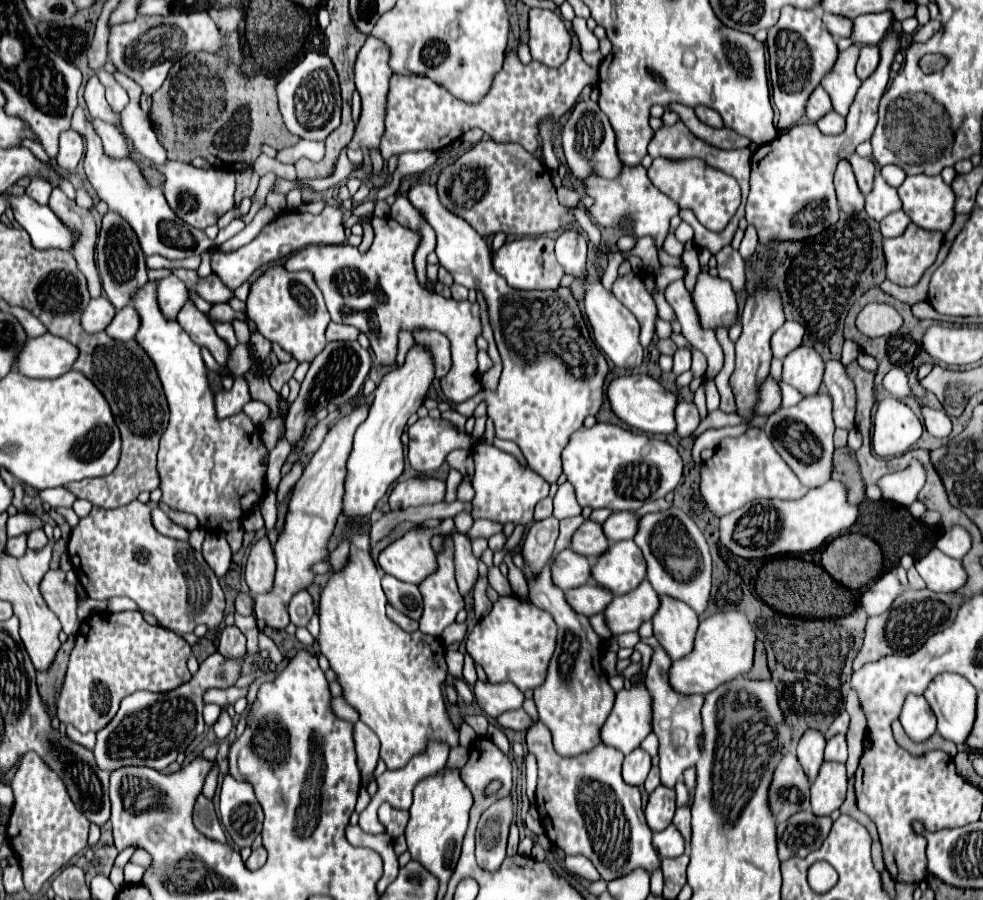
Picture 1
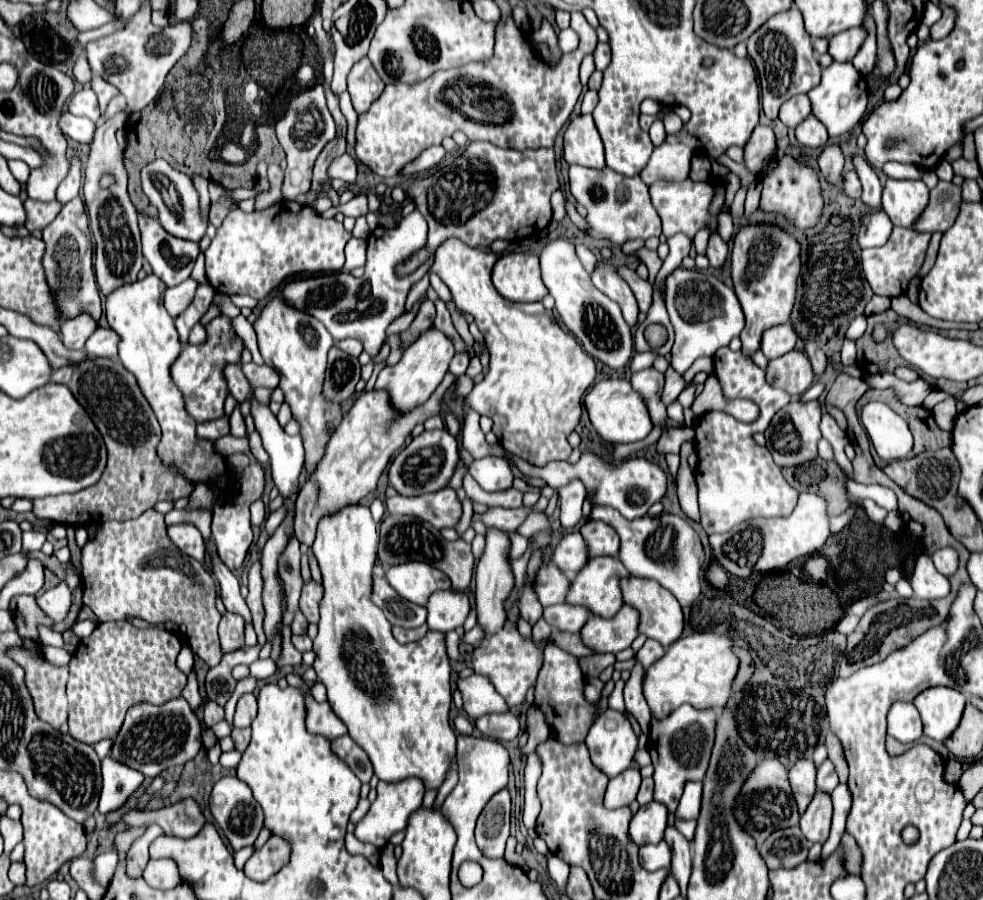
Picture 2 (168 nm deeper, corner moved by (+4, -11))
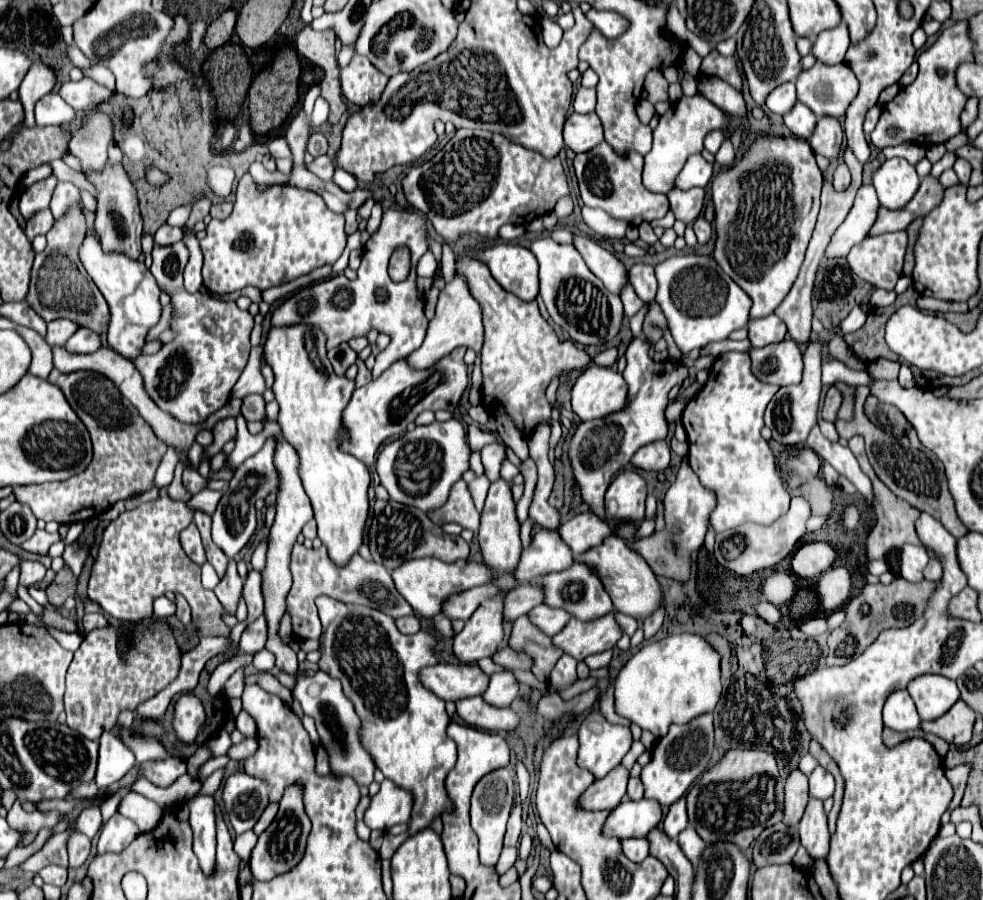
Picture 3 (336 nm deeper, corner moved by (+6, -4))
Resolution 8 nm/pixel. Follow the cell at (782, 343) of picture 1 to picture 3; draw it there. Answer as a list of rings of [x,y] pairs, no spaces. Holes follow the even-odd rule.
[[[775,314],[759,318],[759,320],[749,320],[749,340],[755,348],[775,344],[783,340],[785,334],[787,334],[787,326]]]

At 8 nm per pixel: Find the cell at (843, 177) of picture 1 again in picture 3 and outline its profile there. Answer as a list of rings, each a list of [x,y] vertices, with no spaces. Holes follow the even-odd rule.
[[[819,118],[817,128],[809,140],[813,152],[825,158],[837,158],[843,146],[843,128],[835,118]]]

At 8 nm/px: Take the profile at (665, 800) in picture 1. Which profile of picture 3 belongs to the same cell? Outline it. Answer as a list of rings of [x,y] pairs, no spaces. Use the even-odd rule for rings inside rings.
[[[625,800],[621,802],[611,816],[607,818],[605,832],[609,836],[619,838],[643,838],[649,830],[653,830],[663,818],[661,804],[655,804],[653,800]]]

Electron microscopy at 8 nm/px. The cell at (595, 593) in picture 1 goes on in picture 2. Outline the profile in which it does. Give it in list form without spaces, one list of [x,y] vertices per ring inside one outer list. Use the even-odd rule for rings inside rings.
[[[561,603],[561,605],[547,607],[543,611],[543,619],[551,627],[557,627],[559,631],[579,633],[581,627],[585,625],[585,621],[589,619],[589,611],[585,611],[585,607],[569,607],[569,605]]]

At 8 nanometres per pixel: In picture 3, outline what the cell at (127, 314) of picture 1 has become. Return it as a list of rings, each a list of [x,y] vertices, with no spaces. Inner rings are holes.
[[[79,328],[65,344],[69,352],[79,352],[79,354],[91,354],[101,346],[101,336],[97,332],[91,332],[89,328]]]

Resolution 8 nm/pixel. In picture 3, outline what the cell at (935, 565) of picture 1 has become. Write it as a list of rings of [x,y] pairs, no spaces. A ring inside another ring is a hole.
[[[905,544],[901,548],[901,576],[909,582],[921,582],[923,580],[923,568],[929,562],[929,554],[921,546]]]

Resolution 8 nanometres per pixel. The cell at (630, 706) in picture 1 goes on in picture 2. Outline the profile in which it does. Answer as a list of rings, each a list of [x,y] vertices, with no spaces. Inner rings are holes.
[[[607,709],[591,725],[585,739],[593,765],[609,779],[629,769],[637,751],[637,737],[623,713]]]

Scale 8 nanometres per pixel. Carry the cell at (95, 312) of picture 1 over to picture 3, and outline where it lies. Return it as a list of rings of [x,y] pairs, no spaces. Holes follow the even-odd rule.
[[[59,318],[59,320],[51,320],[47,324],[47,344],[49,346],[63,346],[71,334],[77,332],[77,324],[73,320],[67,318]]]

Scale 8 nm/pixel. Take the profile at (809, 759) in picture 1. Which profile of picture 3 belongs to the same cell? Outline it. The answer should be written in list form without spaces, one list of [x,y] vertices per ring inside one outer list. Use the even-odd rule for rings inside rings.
[[[793,770],[785,780],[785,818],[783,822],[793,826],[799,824],[803,810],[809,800],[807,776],[801,770]]]

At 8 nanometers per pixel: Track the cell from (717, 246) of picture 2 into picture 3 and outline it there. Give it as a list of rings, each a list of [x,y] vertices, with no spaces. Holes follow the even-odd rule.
[[[701,216],[695,220],[693,230],[695,230],[695,234],[697,234],[699,244],[707,244],[707,242],[711,240],[711,236],[713,236],[713,228],[711,228],[711,224],[709,224],[705,218],[701,218]]]

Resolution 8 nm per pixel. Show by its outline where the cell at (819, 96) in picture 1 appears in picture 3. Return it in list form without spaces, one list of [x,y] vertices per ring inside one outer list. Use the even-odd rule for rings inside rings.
[[[787,82],[787,84],[781,84],[779,88],[775,88],[769,96],[767,96],[767,108],[775,114],[787,114],[793,106],[797,104],[795,100],[795,84],[793,82]]]

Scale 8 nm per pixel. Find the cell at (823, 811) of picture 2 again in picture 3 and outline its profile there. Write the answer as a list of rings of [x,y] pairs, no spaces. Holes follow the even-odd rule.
[[[809,798],[807,810],[799,822],[799,836],[801,844],[807,852],[817,858],[827,858],[829,852],[829,828],[827,828],[827,814],[823,810],[823,802]]]

